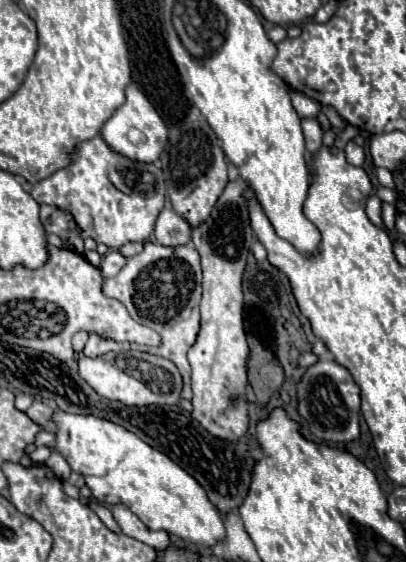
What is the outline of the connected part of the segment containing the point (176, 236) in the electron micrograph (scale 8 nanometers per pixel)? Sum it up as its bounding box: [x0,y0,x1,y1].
[154,208,190,246]

